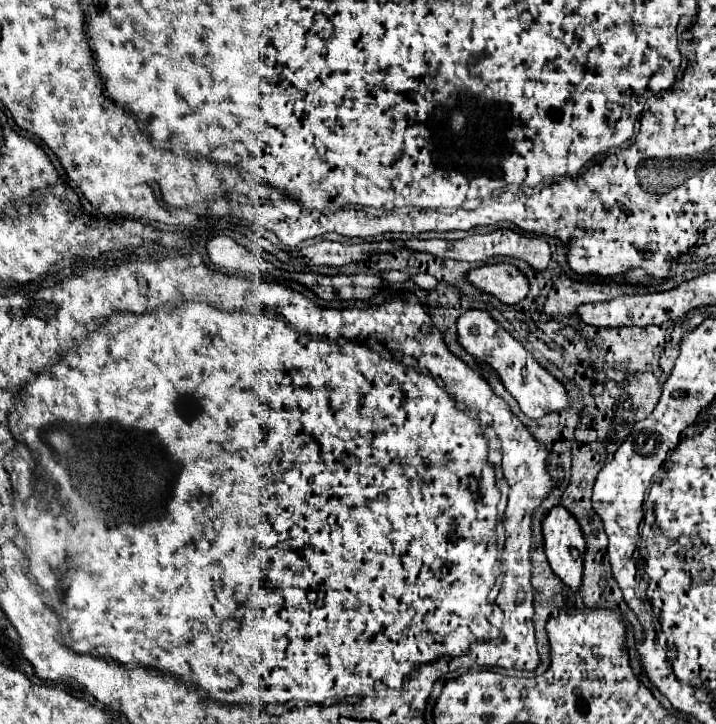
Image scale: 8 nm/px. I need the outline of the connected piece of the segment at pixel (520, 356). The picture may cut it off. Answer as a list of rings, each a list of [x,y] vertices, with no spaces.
[[[469,309],[457,319],[457,343],[473,355],[477,361],[483,361],[493,367],[493,371],[499,375],[503,387],[515,397],[521,411],[529,419],[539,419],[551,411],[565,409],[569,405],[567,391],[563,383],[559,383],[551,373],[547,373],[525,349],[521,343],[517,343],[495,319],[491,319],[489,313]]]

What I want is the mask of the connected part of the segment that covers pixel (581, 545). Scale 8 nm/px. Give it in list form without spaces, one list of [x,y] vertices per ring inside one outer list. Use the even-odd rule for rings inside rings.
[[[555,505],[543,517],[541,529],[545,537],[545,555],[551,569],[565,585],[577,589],[581,585],[585,557],[585,539],[577,519],[567,513],[563,505]]]

